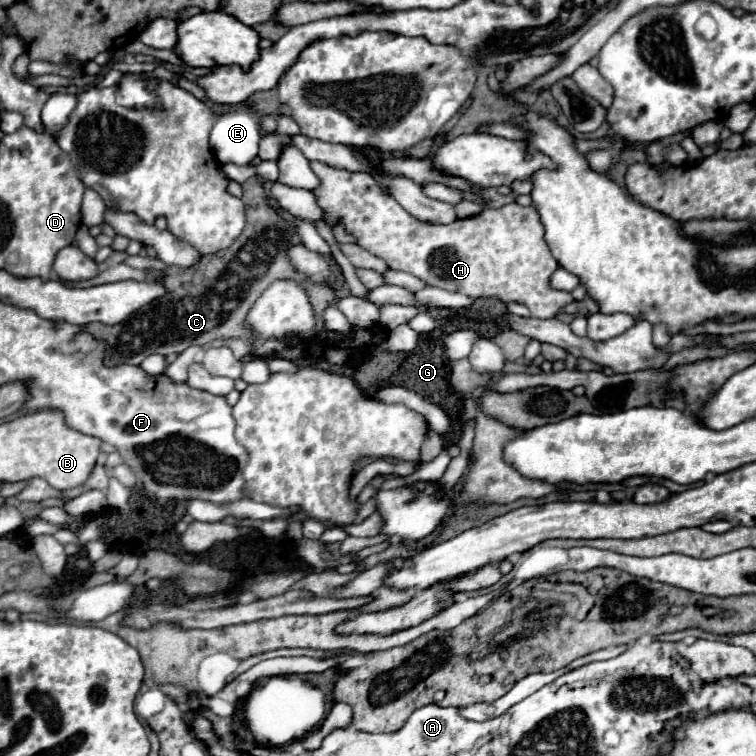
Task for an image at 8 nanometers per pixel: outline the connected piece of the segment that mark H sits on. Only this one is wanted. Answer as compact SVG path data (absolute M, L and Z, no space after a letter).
M310 161L310 169L320 179L320 187L314 189L314 193L320 201L320 207L328 213L328 219L342 219L348 233L358 239L358 245L384 259L390 269L412 273L432 287L460 291L470 297L496 297L500 301L518 301L530 309L532 317L538 319L552 319L562 305L574 301L570 293L556 291L548 285L550 275L558 269L558 261L554 259L544 239L544 225L534 205L520 207L518 203L508 203L498 209L482 209L478 215L464 221L454 221L452 225L424 225L416 221L410 213L406 213L392 195L382 193L376 179L368 177L366 173L332 169L320 161Z

